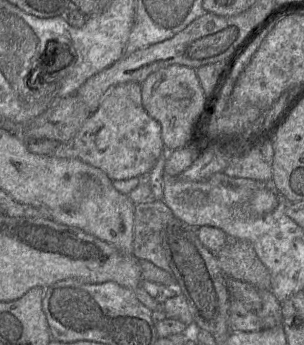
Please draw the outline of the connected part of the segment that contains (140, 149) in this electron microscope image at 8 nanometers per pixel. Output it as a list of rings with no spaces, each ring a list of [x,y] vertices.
[[[136,82],[113,87],[83,123],[71,145],[76,158],[102,170],[112,181],[146,176],[165,152],[161,126],[145,110],[141,84]]]

